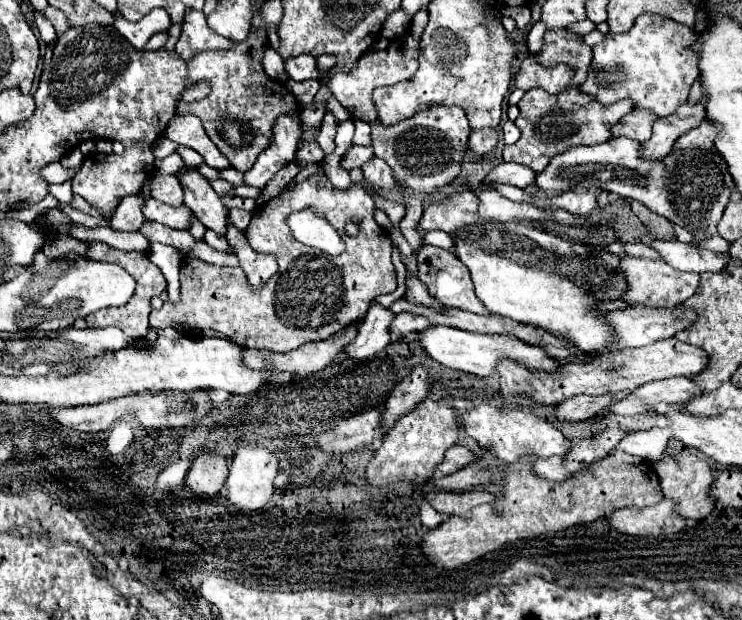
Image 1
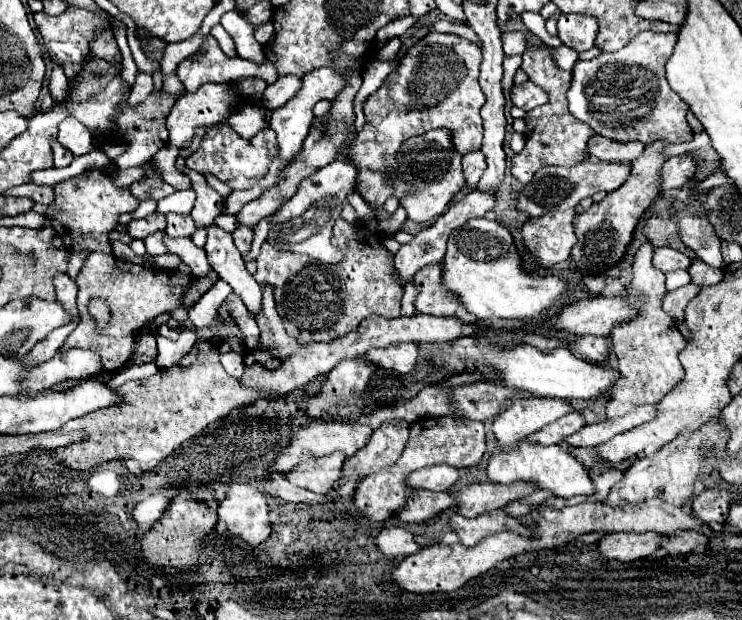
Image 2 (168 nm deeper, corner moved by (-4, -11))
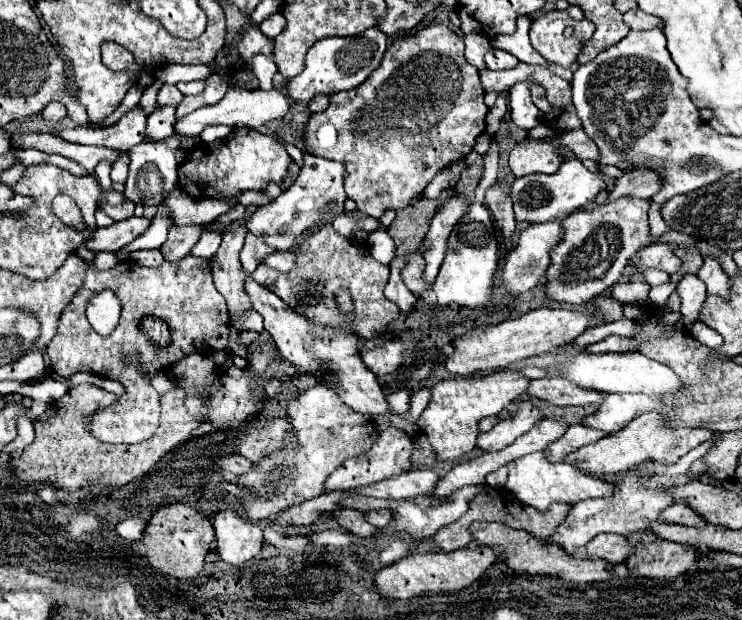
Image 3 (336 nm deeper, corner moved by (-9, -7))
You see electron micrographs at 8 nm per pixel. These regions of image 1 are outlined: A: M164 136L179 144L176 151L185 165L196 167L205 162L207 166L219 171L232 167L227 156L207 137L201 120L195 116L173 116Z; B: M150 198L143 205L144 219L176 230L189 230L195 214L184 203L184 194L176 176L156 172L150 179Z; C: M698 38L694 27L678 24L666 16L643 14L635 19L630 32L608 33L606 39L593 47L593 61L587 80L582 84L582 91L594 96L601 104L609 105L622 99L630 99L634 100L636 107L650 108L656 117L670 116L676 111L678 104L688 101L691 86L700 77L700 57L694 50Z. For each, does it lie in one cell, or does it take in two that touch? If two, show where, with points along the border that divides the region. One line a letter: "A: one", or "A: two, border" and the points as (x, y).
A: two, border (179, 145), (183, 144), (190, 147), (204, 161)
B: two, border (151, 197), (160, 199), (173, 206), (183, 203)
C: one

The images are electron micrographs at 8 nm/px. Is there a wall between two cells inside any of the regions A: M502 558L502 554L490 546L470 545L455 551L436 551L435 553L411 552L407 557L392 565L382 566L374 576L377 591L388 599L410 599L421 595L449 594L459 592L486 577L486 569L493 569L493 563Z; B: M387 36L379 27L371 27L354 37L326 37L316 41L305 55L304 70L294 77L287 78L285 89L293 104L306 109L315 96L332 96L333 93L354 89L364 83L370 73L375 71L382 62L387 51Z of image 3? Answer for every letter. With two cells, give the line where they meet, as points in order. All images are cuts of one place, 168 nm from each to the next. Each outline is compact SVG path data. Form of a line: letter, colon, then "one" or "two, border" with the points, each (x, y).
A: one
B: one

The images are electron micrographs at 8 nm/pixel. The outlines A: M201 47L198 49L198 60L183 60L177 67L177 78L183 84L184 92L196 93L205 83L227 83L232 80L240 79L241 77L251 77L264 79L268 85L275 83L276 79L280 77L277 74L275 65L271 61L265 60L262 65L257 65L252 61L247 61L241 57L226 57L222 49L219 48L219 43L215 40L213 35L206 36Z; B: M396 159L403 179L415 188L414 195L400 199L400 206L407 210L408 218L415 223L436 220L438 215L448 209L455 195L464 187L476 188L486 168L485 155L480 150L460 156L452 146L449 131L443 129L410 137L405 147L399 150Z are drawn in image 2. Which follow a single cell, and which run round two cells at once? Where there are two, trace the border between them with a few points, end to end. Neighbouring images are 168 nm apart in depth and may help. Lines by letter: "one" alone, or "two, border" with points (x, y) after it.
A: one
B: two, border (462, 156), (461, 170), (466, 185)

